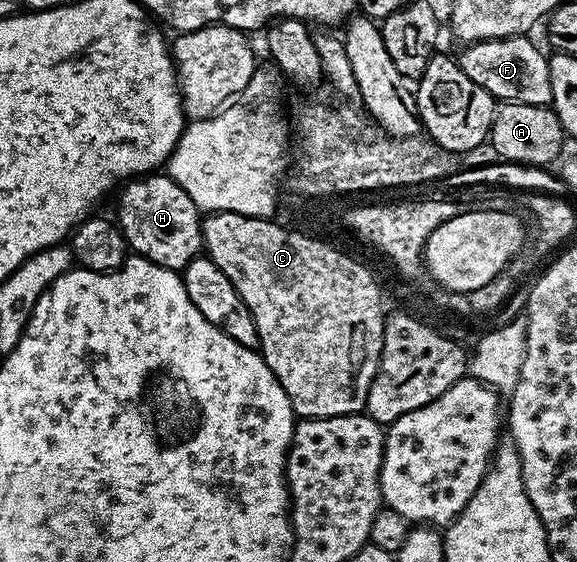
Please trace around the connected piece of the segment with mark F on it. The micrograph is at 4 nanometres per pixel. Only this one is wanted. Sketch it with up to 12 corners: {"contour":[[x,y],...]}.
{"contour":[[527,35],[469,43],[459,67],[497,101],[548,106],[548,56]]}

